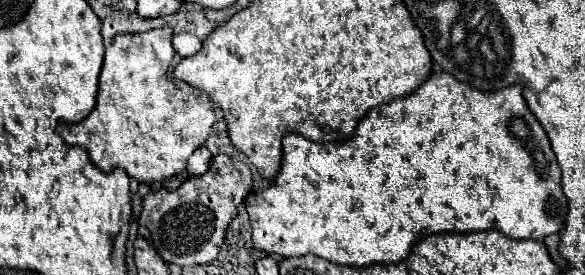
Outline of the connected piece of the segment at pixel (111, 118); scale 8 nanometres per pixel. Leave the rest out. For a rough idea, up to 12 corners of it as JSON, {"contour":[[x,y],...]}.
{"contour":[[170,27],[116,35],[68,145],[140,183],[184,171],[216,113],[166,79]]}

